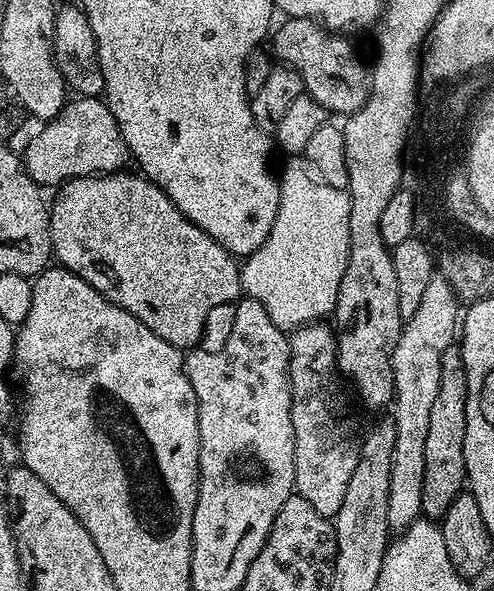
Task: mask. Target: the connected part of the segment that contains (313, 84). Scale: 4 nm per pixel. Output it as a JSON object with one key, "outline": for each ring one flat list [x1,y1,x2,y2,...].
{"outline":[[311,18,283,20,283,23,278,26,279,23,274,27,269,38,269,43,271,42,271,46,269,45,270,53,282,65,289,66,298,72,303,81,306,97,312,98,317,104,321,104,323,109,332,115,343,114,342,116,354,114,355,111,360,110,367,103,369,97,369,70,368,67,363,67,363,62,359,59,354,44,347,39,347,36,329,30,325,26,320,26]]}

